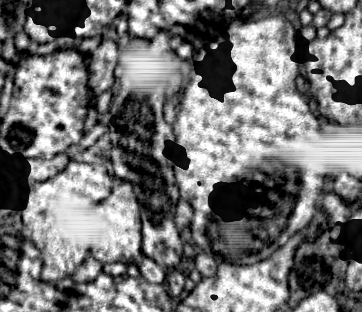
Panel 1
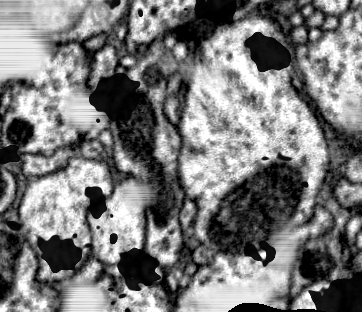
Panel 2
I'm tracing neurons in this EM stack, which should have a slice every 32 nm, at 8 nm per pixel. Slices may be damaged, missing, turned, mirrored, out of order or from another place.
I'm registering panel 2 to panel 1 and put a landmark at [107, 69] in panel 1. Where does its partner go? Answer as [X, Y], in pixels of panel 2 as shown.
[107, 70]

